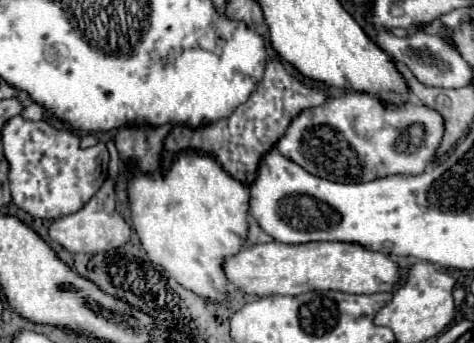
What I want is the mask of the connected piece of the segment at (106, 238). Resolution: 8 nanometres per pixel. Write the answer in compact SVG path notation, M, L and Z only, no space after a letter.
M115 179L105 181L103 187L91 197L91 201L77 213L57 219L49 227L51 239L61 243L67 251L73 253L99 253L99 251L113 251L125 245L131 237L131 227L127 221L117 213L117 197L115 197Z

